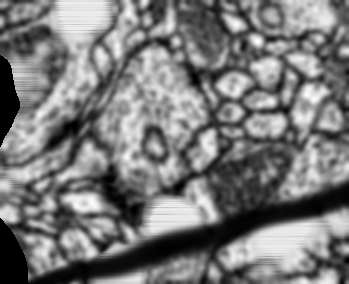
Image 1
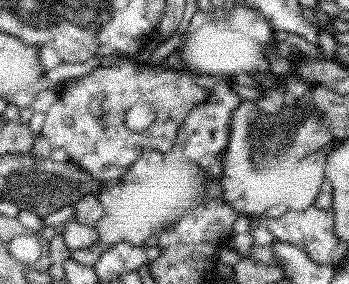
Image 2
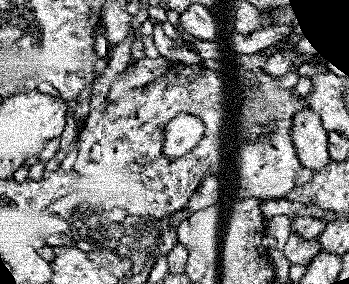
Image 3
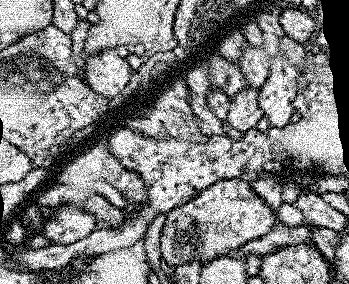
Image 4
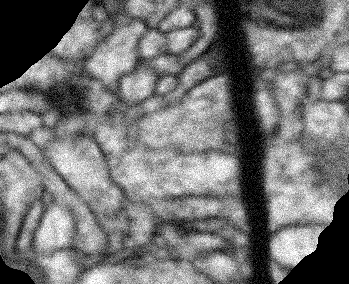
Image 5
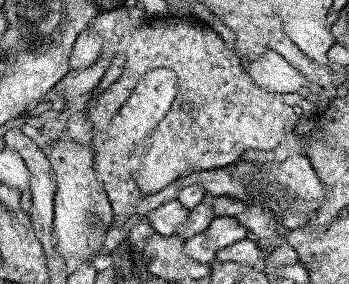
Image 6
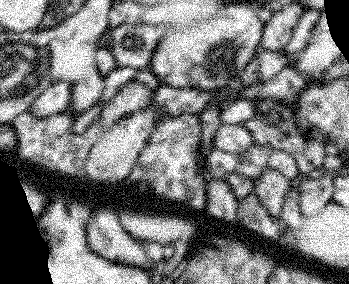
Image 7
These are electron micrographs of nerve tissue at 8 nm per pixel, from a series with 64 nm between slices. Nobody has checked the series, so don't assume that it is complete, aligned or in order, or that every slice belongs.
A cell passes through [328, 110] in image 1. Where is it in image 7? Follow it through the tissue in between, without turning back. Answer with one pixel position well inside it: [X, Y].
[315, 195]

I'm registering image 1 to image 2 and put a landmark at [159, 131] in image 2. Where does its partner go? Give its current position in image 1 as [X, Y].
[178, 168]

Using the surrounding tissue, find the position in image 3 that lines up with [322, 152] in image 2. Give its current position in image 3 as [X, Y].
[307, 112]

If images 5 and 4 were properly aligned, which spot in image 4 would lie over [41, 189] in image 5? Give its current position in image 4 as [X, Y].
[265, 268]

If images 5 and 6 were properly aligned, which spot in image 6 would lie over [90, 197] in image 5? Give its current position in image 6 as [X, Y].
[59, 168]

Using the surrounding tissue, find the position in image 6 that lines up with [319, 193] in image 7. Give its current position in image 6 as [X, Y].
[227, 280]

